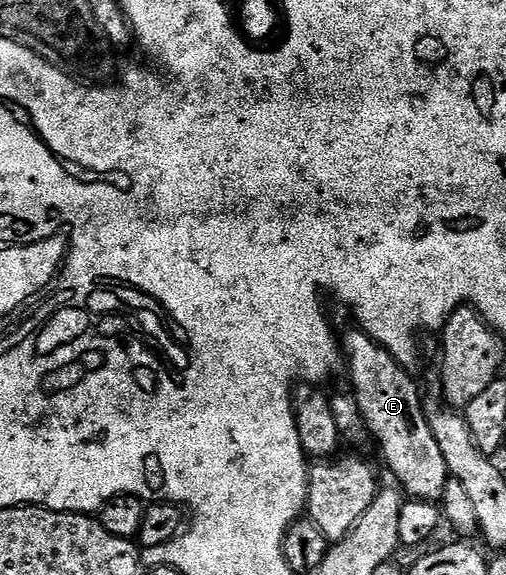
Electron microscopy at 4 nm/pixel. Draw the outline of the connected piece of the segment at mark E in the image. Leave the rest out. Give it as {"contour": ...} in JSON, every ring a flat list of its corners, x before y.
{"contour":[[354,330,354,332,349,332,346,336,343,336,343,356,347,361,349,360,349,380,353,383,351,386,351,393,354,396,355,402,358,403,358,408,362,414,362,420,368,428,368,435,370,437,377,439,377,448,381,451,381,456,385,459,385,464,389,467,389,472,394,476,396,487,400,488,402,493,406,497,412,498,414,500,431,500,434,502,440,501,443,490,445,489,445,484,450,480,449,471,447,470,447,462,443,462,443,454,439,451,439,444,435,442,435,436,431,434,431,426,429,425,429,417,427,415,426,409,421,409,421,396,417,393,417,384,412,380,410,373,407,371,402,364,394,358,387,351,387,349,382,348,381,345,376,344,366,332,360,330]]}

